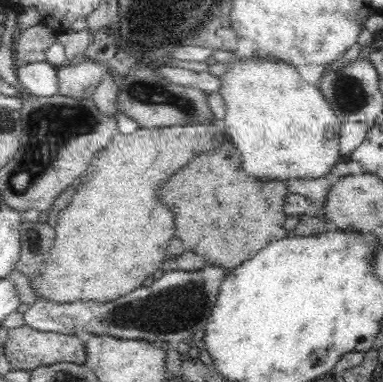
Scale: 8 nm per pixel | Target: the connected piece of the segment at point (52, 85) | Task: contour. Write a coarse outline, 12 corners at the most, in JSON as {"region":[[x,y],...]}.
{"region":[[46,62],[22,64],[16,76],[36,97],[58,90],[56,67]]}

